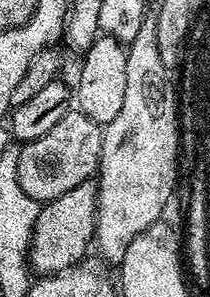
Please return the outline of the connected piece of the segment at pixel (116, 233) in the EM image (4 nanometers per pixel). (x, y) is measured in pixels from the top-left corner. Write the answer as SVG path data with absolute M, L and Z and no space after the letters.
M145 16L137 38L127 42L126 96L122 98L122 111L109 125L103 126L104 138L100 152L100 168L96 186L96 231L94 249L106 260L119 263L126 249L142 231L157 224L176 189L176 175L180 170L180 118L178 116L178 89L172 86L170 70L158 55L158 31L155 16Z

